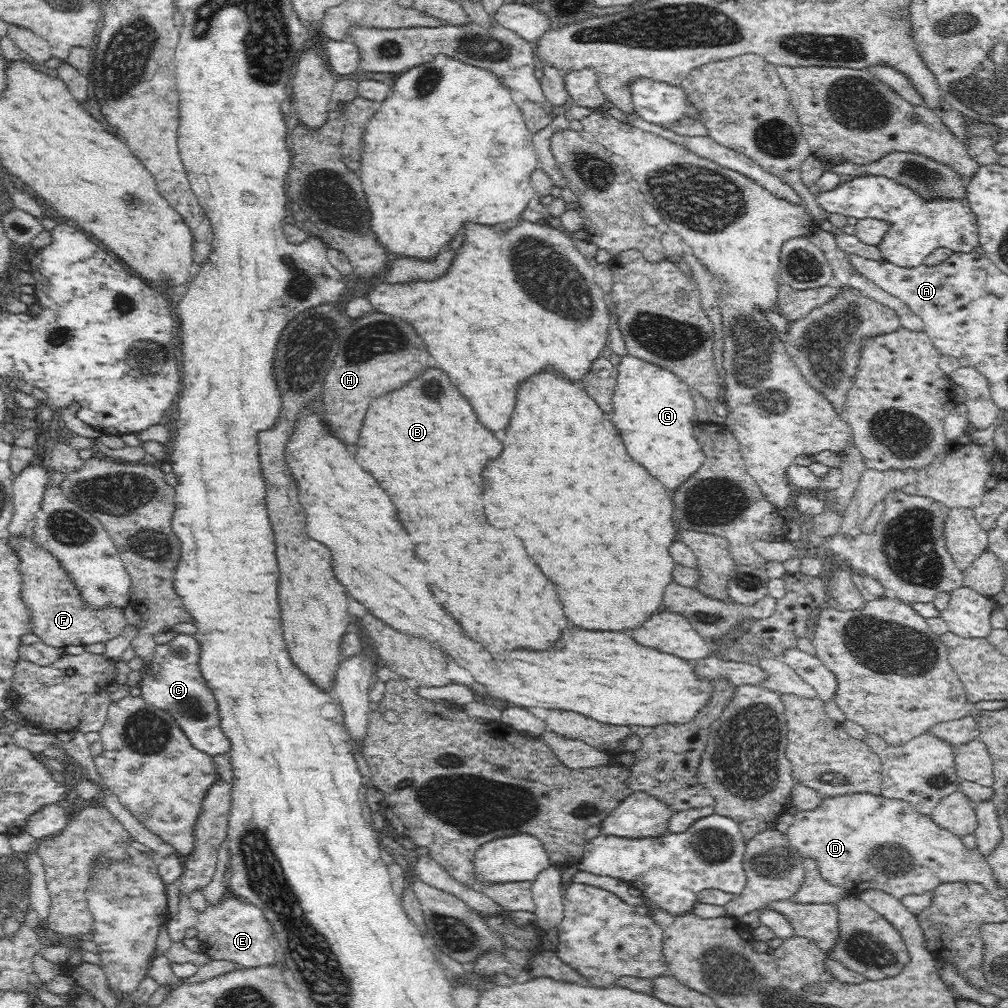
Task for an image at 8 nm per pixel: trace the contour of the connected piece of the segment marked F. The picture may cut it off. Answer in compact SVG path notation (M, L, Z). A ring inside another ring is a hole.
M27 535L18 538L20 538L19 546L12 547L20 557L21 598L32 612L31 632L40 638L42 643L56 648L105 644L126 631L129 618L123 608L118 606L102 608L86 606L85 608L76 585L68 579L66 571L60 567L60 563L56 562L56 558L36 548Z

